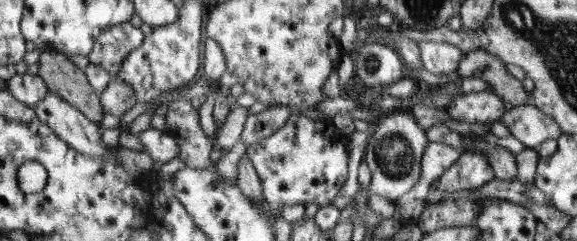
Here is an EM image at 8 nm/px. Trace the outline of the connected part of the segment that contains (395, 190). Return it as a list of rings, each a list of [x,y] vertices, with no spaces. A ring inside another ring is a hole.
[[[396,109],[391,113],[384,113],[384,117],[373,124],[364,152],[365,161],[371,171],[367,199],[376,195],[395,202],[411,193],[421,179],[422,161],[429,144],[425,131],[418,125],[410,111]]]

